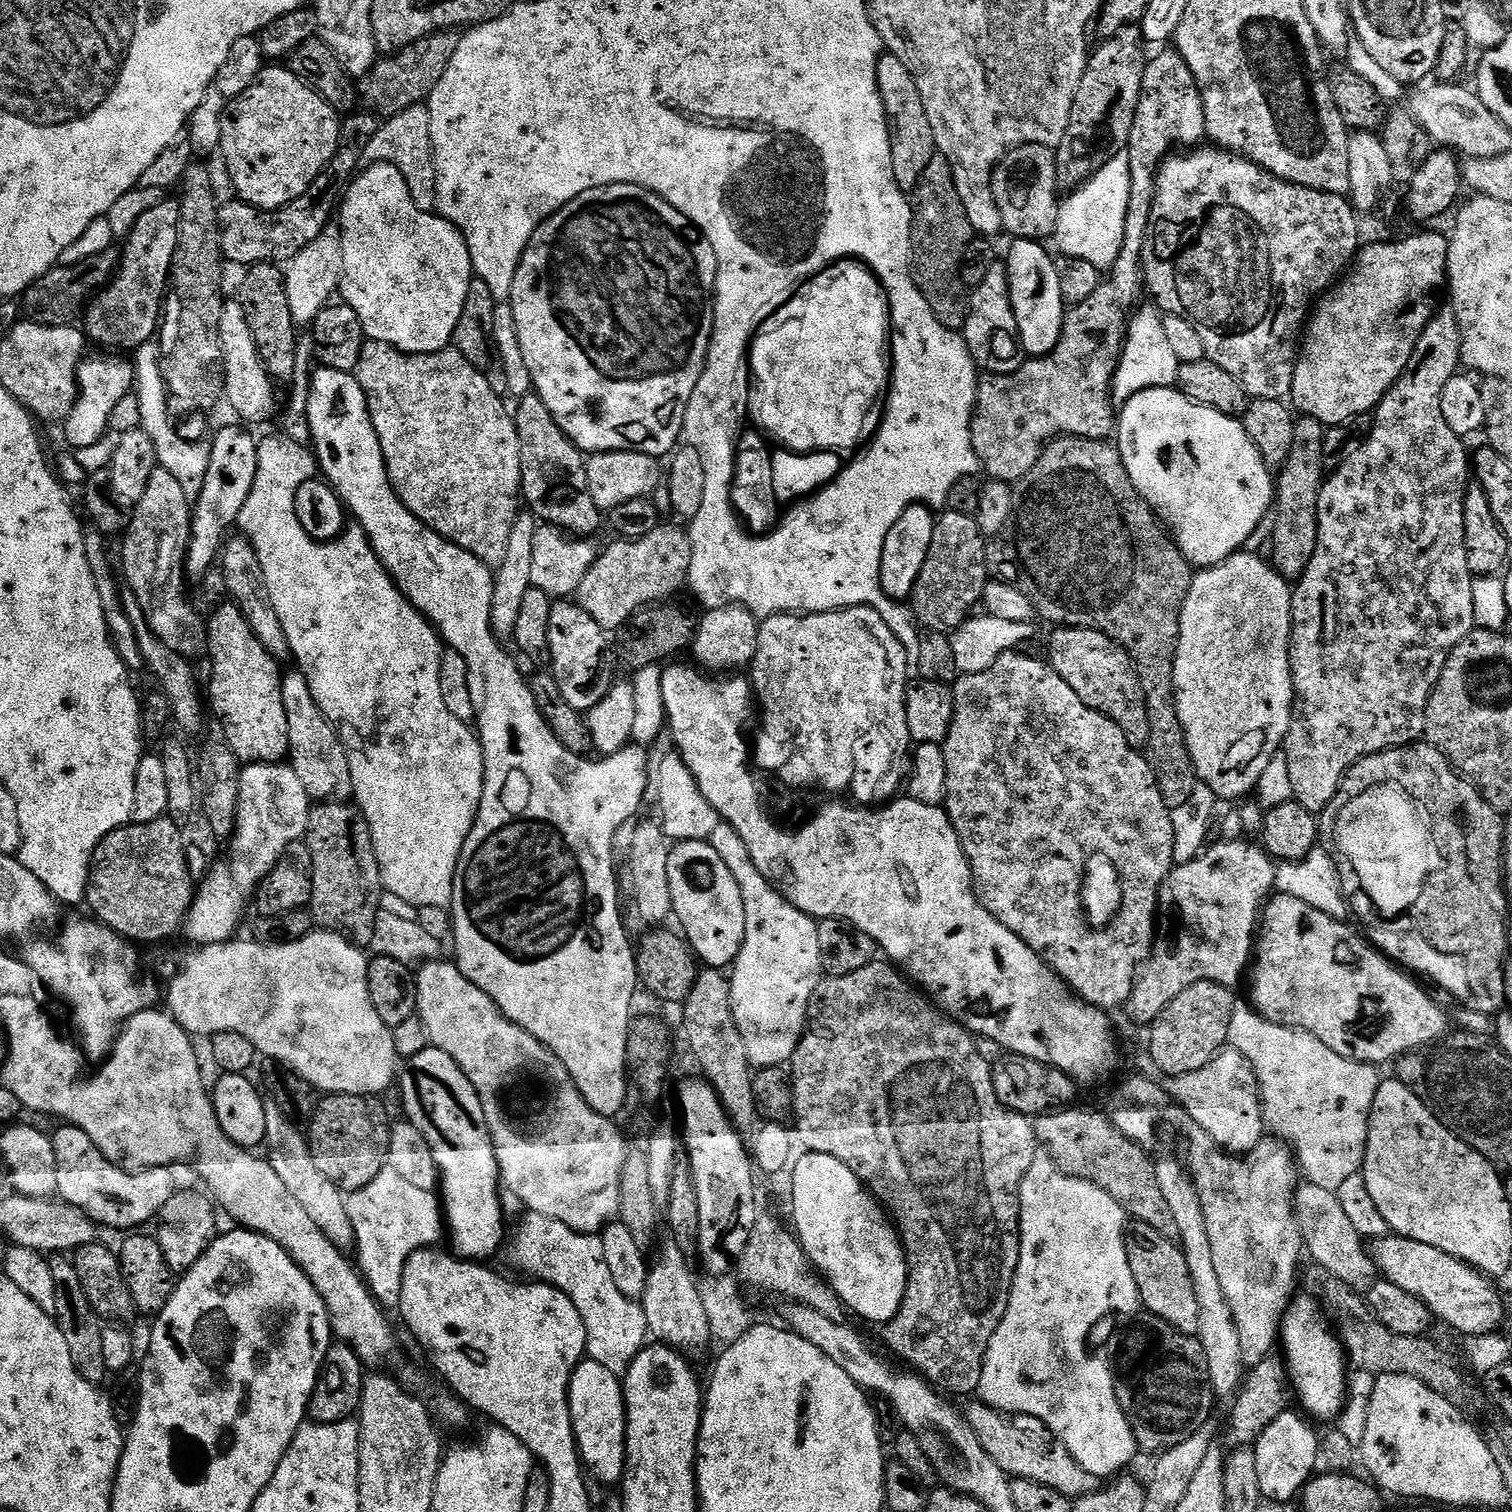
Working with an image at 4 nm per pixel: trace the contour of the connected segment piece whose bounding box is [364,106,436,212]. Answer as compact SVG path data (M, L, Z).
M427 107L407 108L402 114L387 117L377 127L374 138L364 147L364 160L368 164L393 164L406 180L414 202L424 212L436 206L436 166L432 163L432 139Z

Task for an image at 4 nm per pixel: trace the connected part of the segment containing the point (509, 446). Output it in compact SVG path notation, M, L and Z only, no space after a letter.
M368 340L364 345L362 354L358 358L358 366L354 373L356 381L362 386L362 390L368 399L368 409L372 415L372 425L378 434L378 442L382 446L384 465L388 468L388 477L392 483L392 489L398 494L398 498L412 511L423 524L456 544L462 550L474 554L483 564L489 566L499 565L506 555L506 546L510 539L511 528L515 524L518 515L516 500L521 499L520 479L522 478L522 458L518 446L518 430L516 421L510 408L504 405L505 401L491 389L487 375L475 368L470 362L455 350L431 352L421 356L409 356L406 352L399 352L388 344L377 340Z

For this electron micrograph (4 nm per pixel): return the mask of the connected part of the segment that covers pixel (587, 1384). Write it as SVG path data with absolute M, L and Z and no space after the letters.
M581 1360L568 1382L568 1409L572 1415L572 1429L583 1467L603 1485L619 1485L624 1478L624 1436L628 1432L628 1414L624 1407L621 1377L600 1365L598 1360Z

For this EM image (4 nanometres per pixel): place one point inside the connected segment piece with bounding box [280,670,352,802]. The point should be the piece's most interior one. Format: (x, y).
(314, 753)

